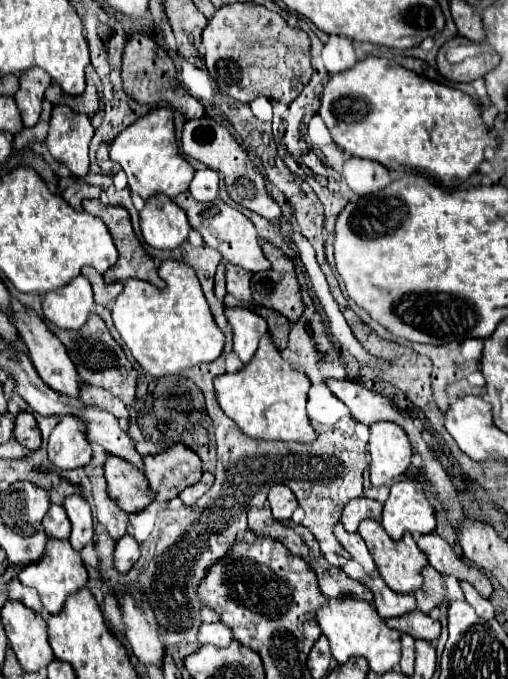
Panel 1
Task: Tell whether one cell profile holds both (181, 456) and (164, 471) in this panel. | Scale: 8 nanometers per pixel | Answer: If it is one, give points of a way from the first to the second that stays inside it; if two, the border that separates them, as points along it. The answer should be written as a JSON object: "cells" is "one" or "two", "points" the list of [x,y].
{"cells":"one","points":[[171,461]]}

